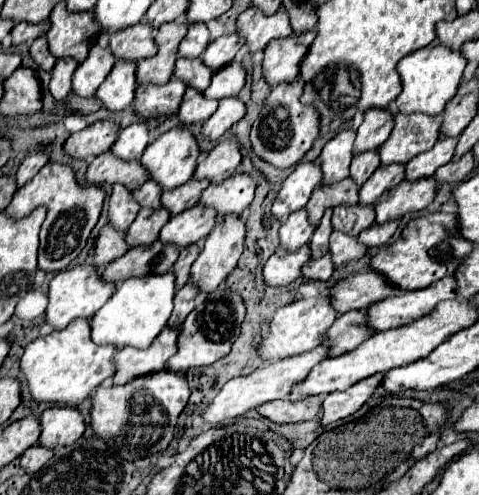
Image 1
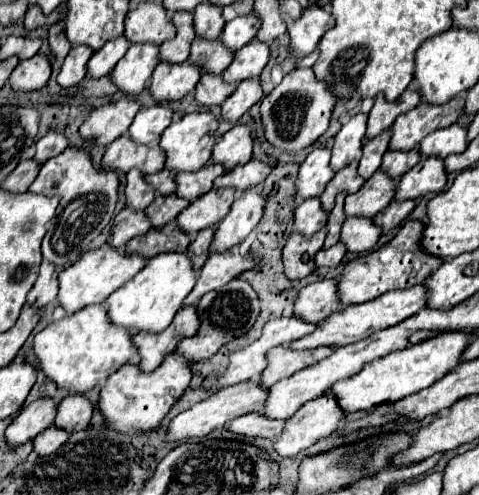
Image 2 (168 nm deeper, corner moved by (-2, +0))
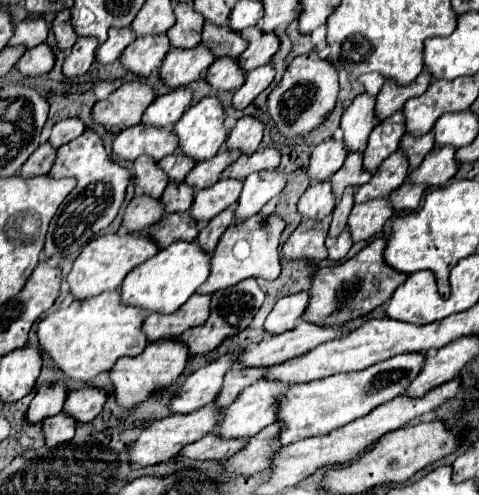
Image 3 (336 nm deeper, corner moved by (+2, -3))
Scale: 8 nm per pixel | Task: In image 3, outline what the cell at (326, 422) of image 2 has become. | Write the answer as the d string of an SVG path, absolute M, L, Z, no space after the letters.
M270 424L262 428L256 436L246 440L244 450L236 452L232 458L224 462L224 470L234 476L252 476L256 472L262 472L268 468L270 456L278 450L278 438L280 424Z

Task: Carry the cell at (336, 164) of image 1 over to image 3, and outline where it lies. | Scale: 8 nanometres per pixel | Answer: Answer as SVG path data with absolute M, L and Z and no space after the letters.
M358 94L342 114L340 128L344 130L344 142L350 152L364 152L372 128L380 120L374 114L374 96Z

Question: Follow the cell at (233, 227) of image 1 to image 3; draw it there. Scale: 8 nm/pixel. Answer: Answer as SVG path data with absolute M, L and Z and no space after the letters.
M272 170L272 172L254 172L246 178L244 190L240 194L238 206L236 206L236 218L244 220L260 212L260 208L282 192L286 184L286 176Z

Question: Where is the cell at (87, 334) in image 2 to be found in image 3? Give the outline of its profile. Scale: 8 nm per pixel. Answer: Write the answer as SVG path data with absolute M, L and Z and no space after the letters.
M112 290L104 292L104 296L92 296L92 300L74 300L68 308L48 314L38 324L38 338L40 346L68 378L88 382L96 374L110 370L118 358L136 356L146 348L148 338L142 332L144 318L146 314L142 308L124 304L120 300L120 290Z

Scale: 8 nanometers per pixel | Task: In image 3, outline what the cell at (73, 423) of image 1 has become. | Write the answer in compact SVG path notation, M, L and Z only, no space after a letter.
M84 386L68 394L64 402L64 412L68 412L80 424L84 424L84 422L94 420L102 412L106 398L108 398L108 392L104 388Z

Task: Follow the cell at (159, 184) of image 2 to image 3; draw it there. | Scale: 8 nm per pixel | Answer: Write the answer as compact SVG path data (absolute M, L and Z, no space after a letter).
M176 150L172 156L166 156L164 160L160 160L160 168L166 170L166 174L170 176L172 182L182 182L188 172L194 168L196 160L184 156L180 150Z

